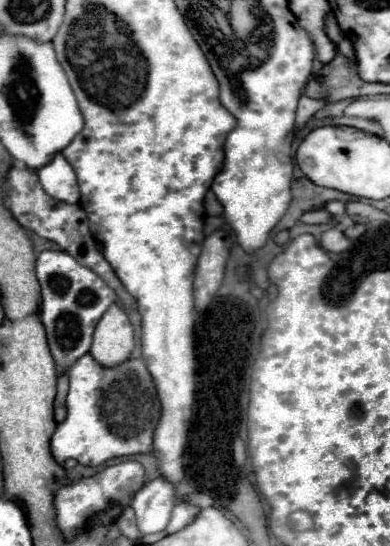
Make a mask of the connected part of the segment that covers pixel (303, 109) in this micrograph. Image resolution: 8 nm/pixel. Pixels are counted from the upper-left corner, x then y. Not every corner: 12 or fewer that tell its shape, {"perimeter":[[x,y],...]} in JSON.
{"perimeter":[[301,96],[297,106],[295,134],[323,108],[323,100]]}

